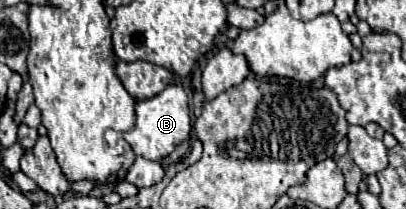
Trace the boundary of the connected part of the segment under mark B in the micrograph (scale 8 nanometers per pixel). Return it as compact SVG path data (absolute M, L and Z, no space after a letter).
M170 84L166 90L160 94L140 100L136 104L136 126L130 132L124 132L122 138L132 146L136 156L148 158L148 160L160 160L168 156L178 144L182 144L192 130L192 120L190 120L190 108L188 108L188 96L182 86Z

